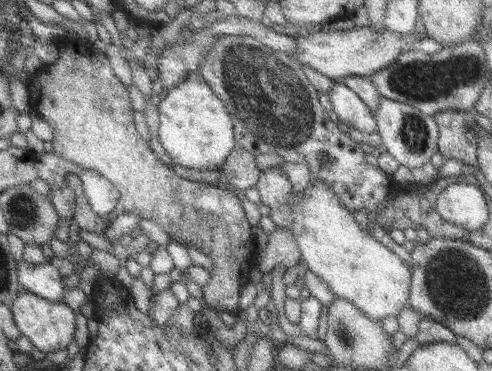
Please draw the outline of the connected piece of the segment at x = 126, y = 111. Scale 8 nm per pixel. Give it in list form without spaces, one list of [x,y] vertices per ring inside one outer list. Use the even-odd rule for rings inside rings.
[[[72,28],[60,38],[58,48],[58,59],[29,75],[29,81],[26,83],[28,91],[32,91],[34,109],[54,126],[53,151],[80,168],[98,171],[120,189],[122,197],[115,214],[134,213],[143,219],[155,221],[170,233],[175,241],[190,242],[195,248],[209,255],[214,261],[214,266],[210,268],[210,282],[202,288],[204,304],[218,311],[220,315],[230,313],[240,316],[239,299],[245,285],[242,275],[251,274],[260,252],[250,230],[252,225],[246,219],[240,199],[226,188],[213,186],[204,181],[183,179],[156,157],[149,141],[144,141],[136,129],[130,93],[126,84],[118,79],[110,58],[101,54],[90,41],[82,40],[76,29]]]

